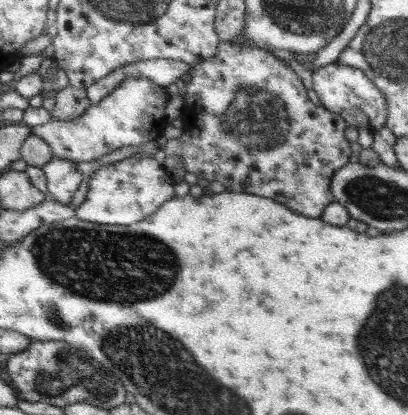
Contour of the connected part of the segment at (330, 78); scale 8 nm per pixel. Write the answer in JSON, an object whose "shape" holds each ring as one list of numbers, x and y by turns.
{"shape":[[338,63,316,67,312,74,312,83,322,106,345,117,349,125,361,126,371,132,386,126,389,107,387,98,359,68]]}

